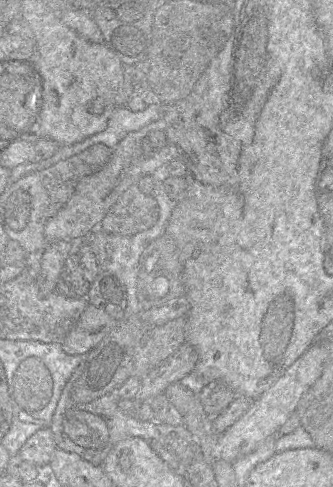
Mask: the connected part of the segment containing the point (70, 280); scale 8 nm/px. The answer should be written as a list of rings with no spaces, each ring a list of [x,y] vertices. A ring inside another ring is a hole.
[[[78,250],[72,252],[65,261],[57,281],[56,291],[68,298],[86,298],[91,283],[86,279]]]

